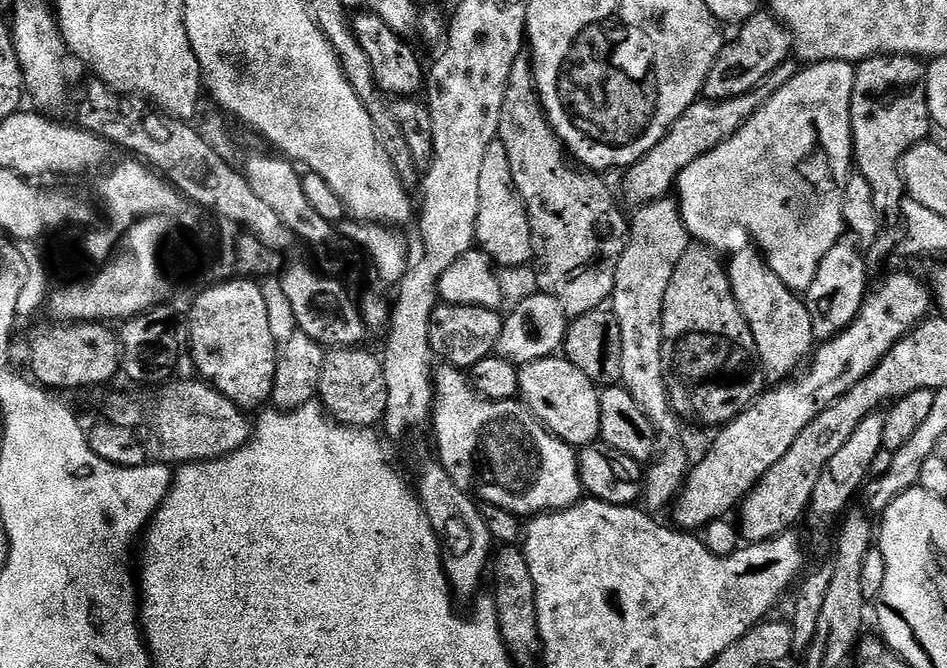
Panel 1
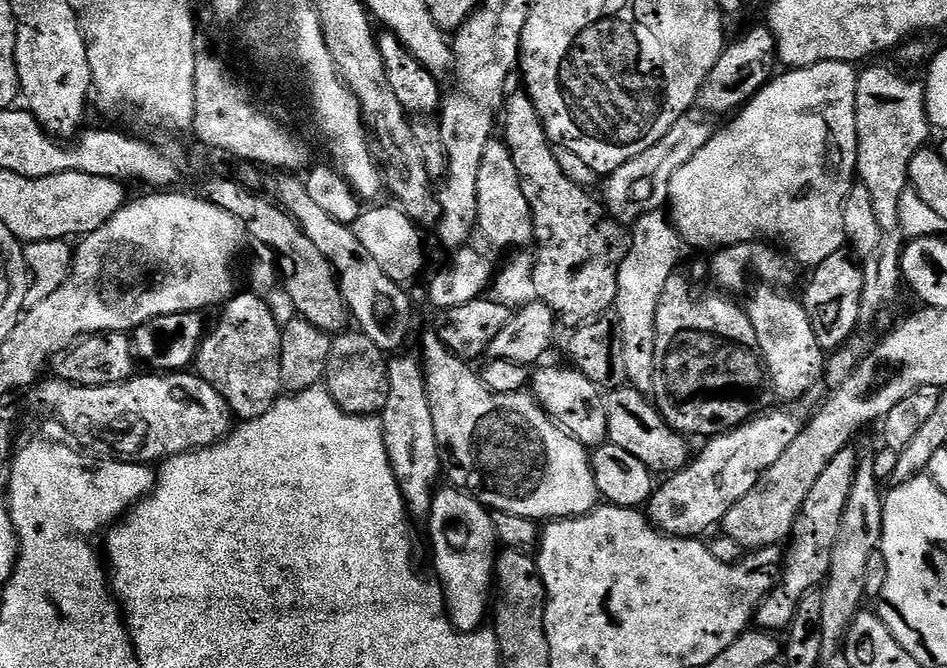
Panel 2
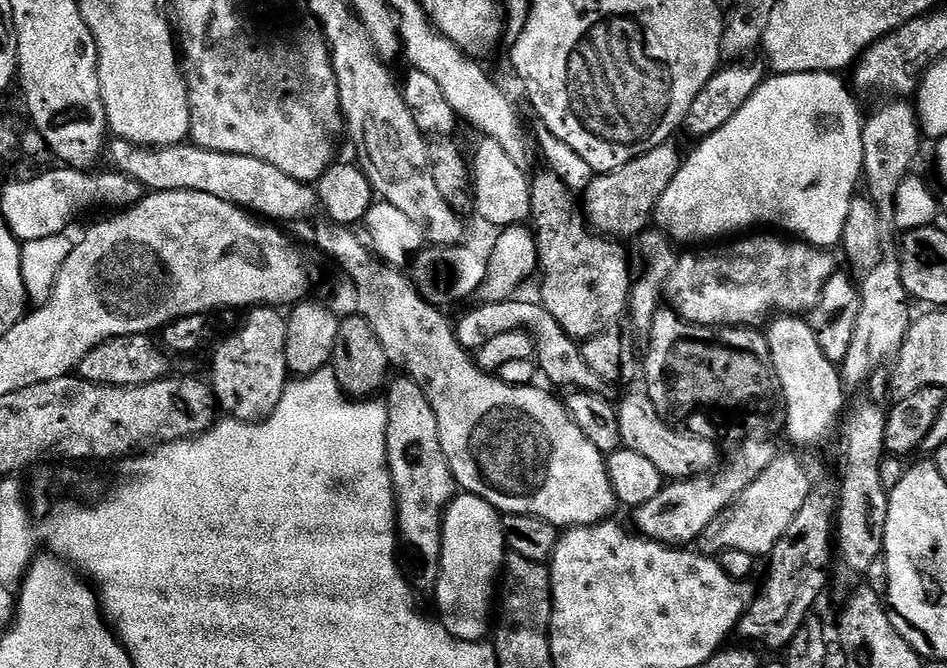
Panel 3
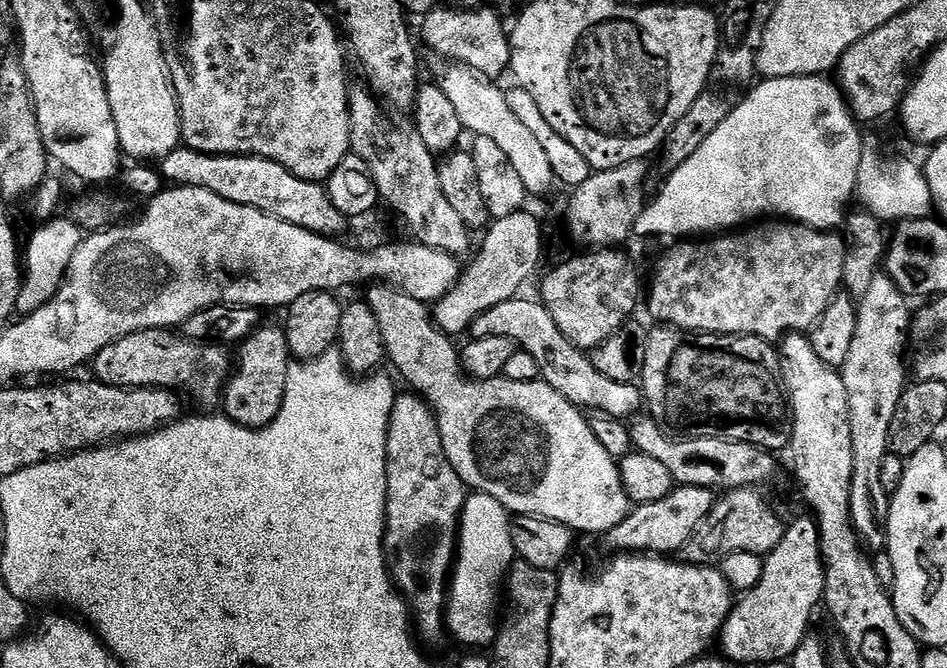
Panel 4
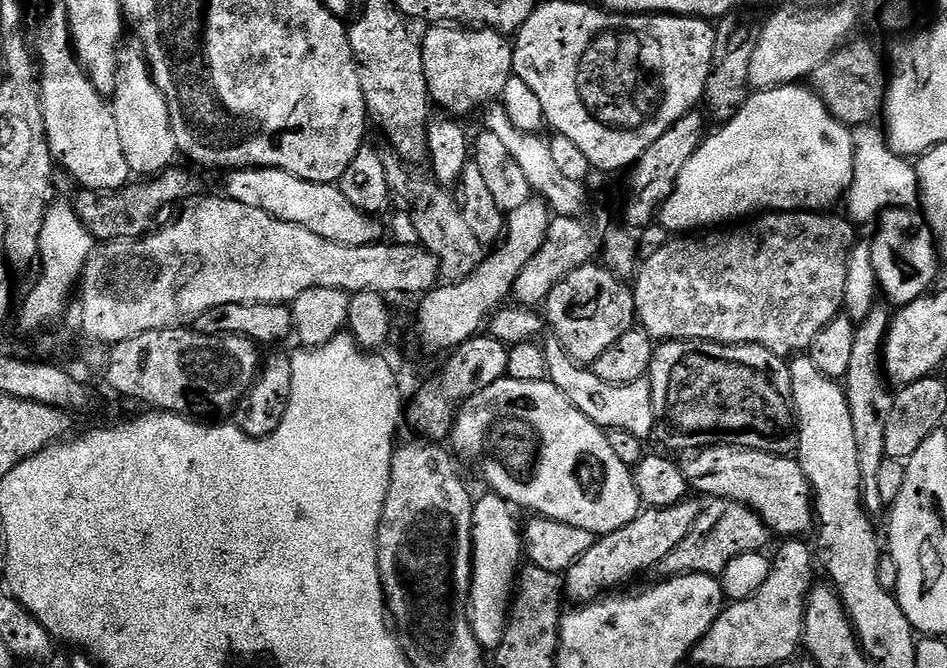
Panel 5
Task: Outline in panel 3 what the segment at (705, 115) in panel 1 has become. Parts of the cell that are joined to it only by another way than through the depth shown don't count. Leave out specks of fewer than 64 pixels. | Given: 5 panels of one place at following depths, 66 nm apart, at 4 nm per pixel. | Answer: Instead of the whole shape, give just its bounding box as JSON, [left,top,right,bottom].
[582,141,682,240]

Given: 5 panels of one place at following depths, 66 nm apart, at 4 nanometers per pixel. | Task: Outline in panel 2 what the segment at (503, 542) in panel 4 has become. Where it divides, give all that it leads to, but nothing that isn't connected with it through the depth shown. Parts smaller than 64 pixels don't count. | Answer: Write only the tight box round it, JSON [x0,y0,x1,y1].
[426,487,496,632]

